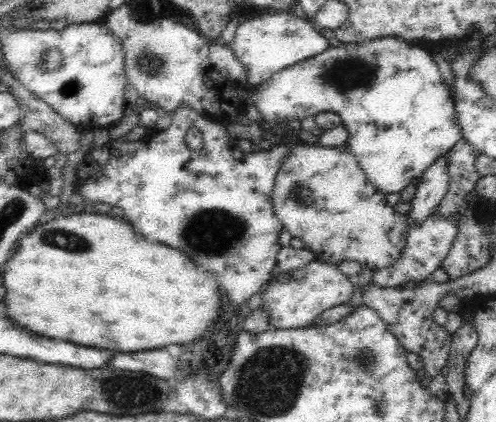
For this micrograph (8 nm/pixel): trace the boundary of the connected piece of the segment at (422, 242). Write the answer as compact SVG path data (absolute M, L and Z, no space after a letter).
M435 208L431 215L427 216L427 219L420 224L415 224L410 227L407 235L405 249L403 253L399 255L397 262L385 269L379 269L373 272L370 283L384 287L385 289L397 287L401 283L409 282L422 282L423 280L430 277L430 275L441 266L442 261L449 253L451 244L456 238L457 220L455 218L445 218L439 214L439 210Z

